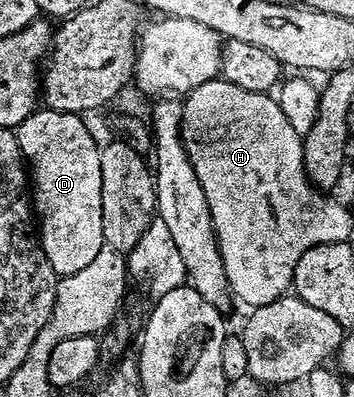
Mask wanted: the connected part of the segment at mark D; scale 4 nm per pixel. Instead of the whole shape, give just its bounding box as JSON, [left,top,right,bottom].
[16,107,103,278]

